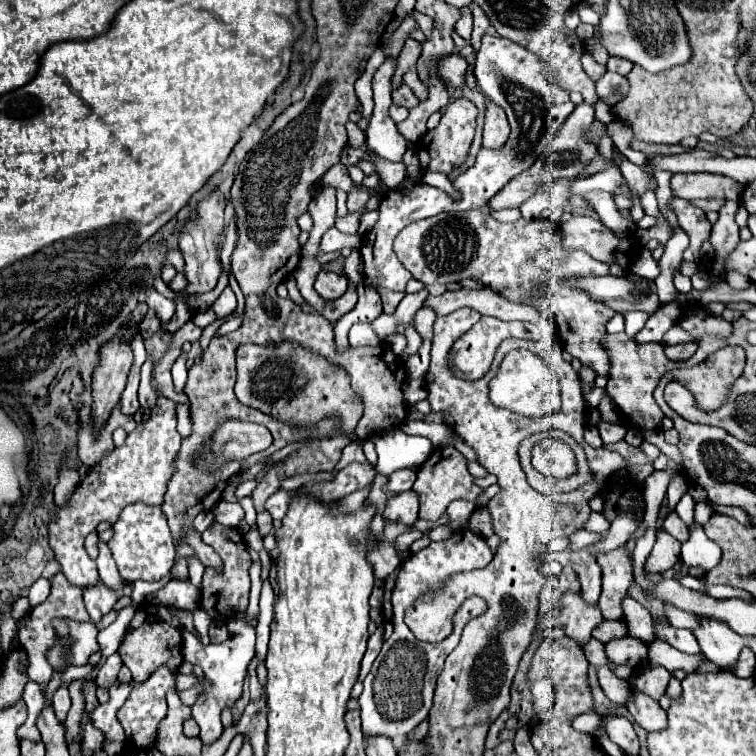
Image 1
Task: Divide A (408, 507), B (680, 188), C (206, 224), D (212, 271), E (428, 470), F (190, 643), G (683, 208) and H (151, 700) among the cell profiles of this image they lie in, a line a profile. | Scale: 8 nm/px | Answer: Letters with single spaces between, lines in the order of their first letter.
A
B
C D
E
F
G
H

